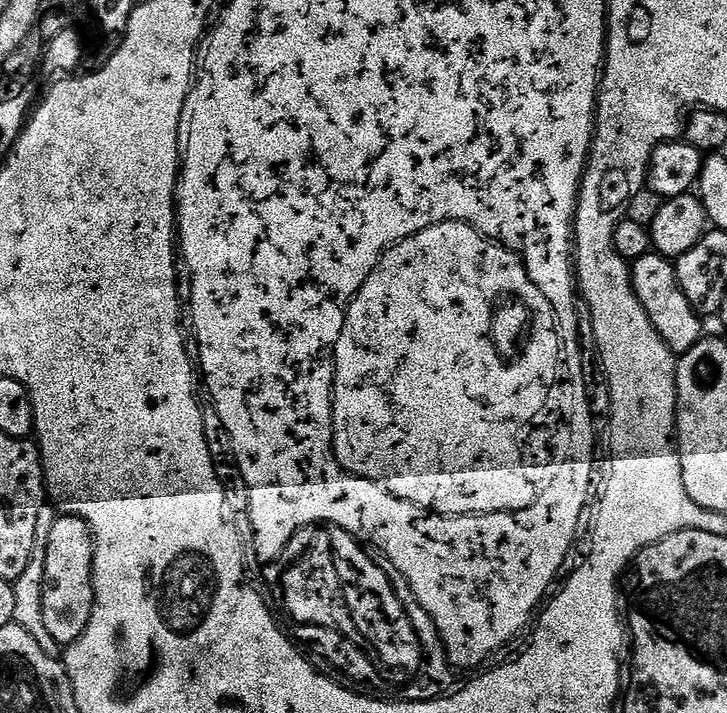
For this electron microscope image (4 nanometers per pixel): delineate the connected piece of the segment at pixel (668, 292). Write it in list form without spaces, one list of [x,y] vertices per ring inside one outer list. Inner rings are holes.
[[[653,250],[642,254],[642,258],[631,261],[632,285],[634,294],[638,294],[638,302],[642,302],[642,310],[646,310],[646,318],[658,330],[662,342],[672,351],[672,355],[679,358],[685,356],[702,338],[700,324],[702,317],[696,313],[694,306],[682,294],[682,286],[678,286],[676,265],[666,256]]]

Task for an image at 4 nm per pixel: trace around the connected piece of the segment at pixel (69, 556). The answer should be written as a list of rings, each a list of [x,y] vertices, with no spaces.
[[[67,514],[57,515],[57,520],[53,522],[52,529],[48,532],[48,545],[43,545],[42,548],[42,556],[44,552],[44,589],[40,592],[40,620],[44,623],[44,628],[48,631],[48,636],[53,640],[56,644],[61,644],[61,646],[67,646],[84,633],[86,630],[86,626],[90,622],[90,618],[92,617],[92,611],[94,610],[94,606],[96,605],[96,591],[94,590],[94,586],[92,585],[92,563],[94,562],[94,556],[96,554],[96,543],[92,539],[92,531],[91,528],[84,520],[79,519],[77,516],[70,516]]]

